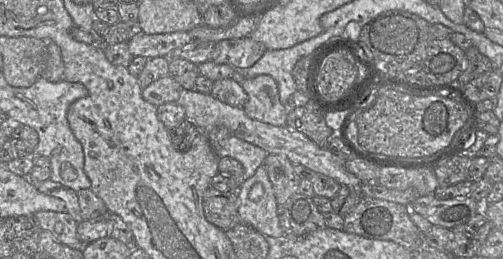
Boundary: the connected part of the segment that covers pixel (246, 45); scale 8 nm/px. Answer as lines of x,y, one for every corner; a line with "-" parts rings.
250,36
225,39
216,43
217,56
213,59
218,64
228,64
235,69
246,69
255,64
267,51
266,46

